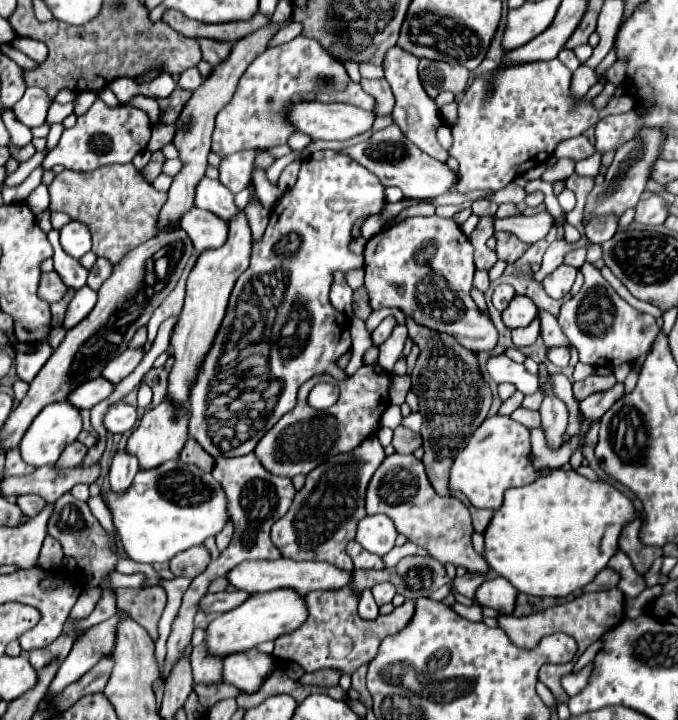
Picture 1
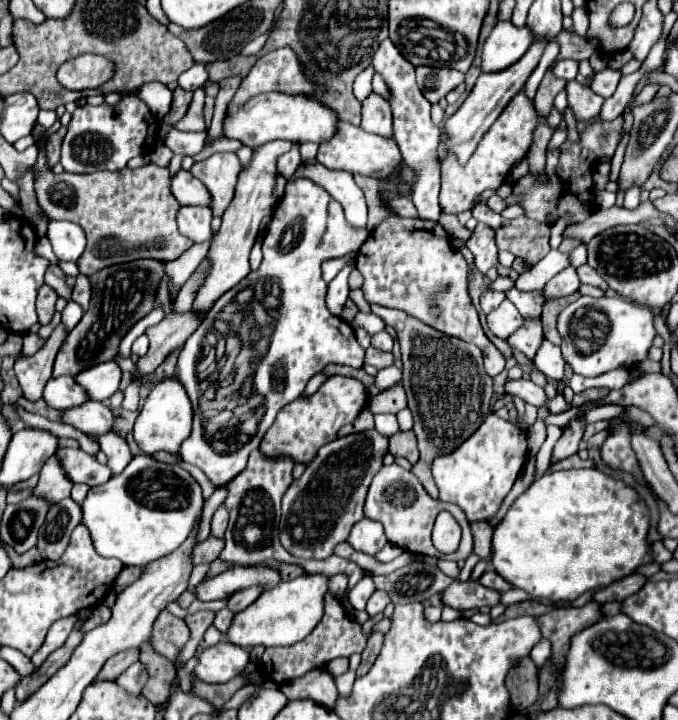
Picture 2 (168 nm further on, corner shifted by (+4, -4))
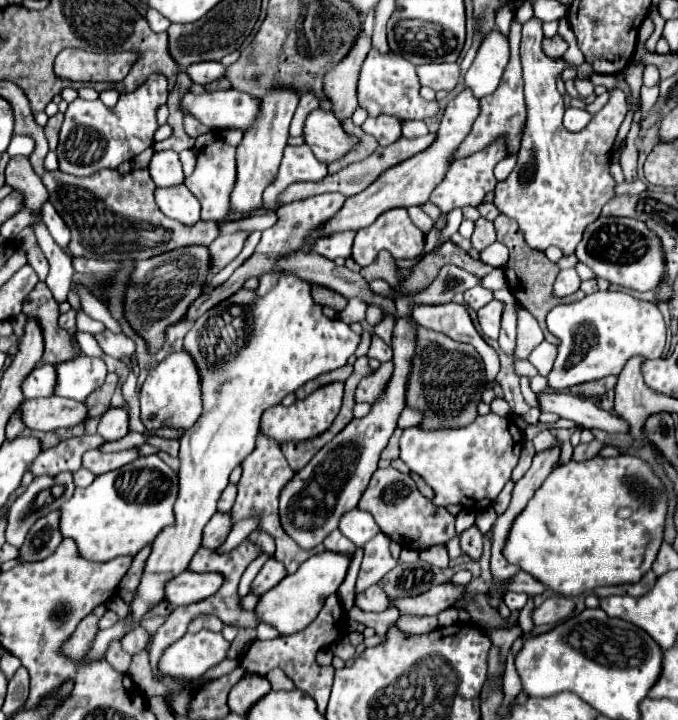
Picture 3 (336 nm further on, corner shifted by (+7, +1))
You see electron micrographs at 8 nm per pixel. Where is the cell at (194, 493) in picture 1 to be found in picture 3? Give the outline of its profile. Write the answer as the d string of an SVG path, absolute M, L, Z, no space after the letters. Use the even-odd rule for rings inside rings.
M157 455L141 457L121 469L99 475L89 487L75 489L73 497L59 507L59 531L65 539L73 539L81 557L89 561L111 561L119 555L137 555L147 543L155 541L157 533L175 523L173 505L177 501L177 473L167 467Z

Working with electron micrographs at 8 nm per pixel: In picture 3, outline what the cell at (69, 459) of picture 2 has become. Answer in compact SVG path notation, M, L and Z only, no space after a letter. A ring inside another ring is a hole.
M131 447L125 451L117 451L117 453L101 453L101 451L93 449L93 451L87 451L83 455L83 467L93 471L95 475L103 475L103 473L119 469L119 467L139 459L139 457L141 457L139 447Z

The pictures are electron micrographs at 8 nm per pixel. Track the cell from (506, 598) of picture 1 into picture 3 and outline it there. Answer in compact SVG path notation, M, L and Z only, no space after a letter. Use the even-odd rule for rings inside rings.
M453 583L437 585L435 589L429 589L427 593L419 597L403 597L399 601L389 599L389 607L399 609L401 615L439 615L443 609L453 607L463 595L463 587L457 587Z

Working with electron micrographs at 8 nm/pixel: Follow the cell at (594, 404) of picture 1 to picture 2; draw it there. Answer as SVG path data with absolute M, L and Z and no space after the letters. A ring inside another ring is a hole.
M584 414L582 416L576 416L574 420L568 422L568 426L564 428L560 440L556 442L554 446L554 452L552 452L552 464L548 466L548 472L554 472L554 470L566 470L566 468L590 468L592 462L584 462L578 458L578 444L584 436L584 428L586 428L586 420L584 420Z

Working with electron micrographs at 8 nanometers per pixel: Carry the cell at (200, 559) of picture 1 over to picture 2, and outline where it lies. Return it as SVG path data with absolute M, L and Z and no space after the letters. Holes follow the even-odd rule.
M208 536L208 540L204 540L202 544L198 544L194 548L194 552L192 552L192 564L198 566L198 564L214 562L218 558L218 554L222 552L222 546L224 546L224 542L220 538Z

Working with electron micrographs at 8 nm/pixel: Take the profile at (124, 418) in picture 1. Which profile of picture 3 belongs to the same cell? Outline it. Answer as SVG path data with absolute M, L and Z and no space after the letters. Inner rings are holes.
M47 397L47 399L25 399L17 413L25 427L35 431L55 431L61 427L75 427L85 421L87 409L79 401L69 401L65 397Z

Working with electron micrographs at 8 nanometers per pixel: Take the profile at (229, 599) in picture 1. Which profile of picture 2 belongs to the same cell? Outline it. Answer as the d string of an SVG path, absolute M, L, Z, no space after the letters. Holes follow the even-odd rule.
M254 586L254 588L240 590L240 592L236 592L236 594L232 594L232 596L228 598L226 608L232 610L232 612L240 612L240 610L244 610L246 606L250 606L262 592L264 592L262 586Z

